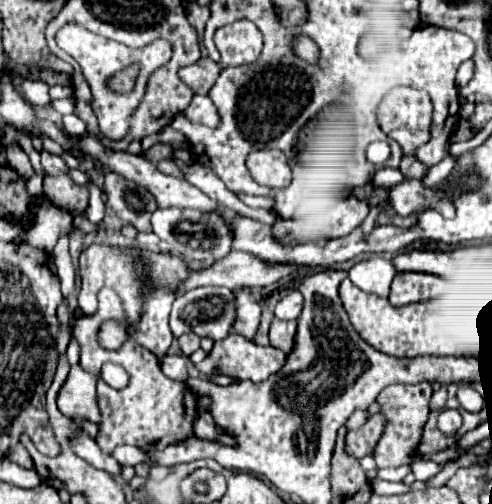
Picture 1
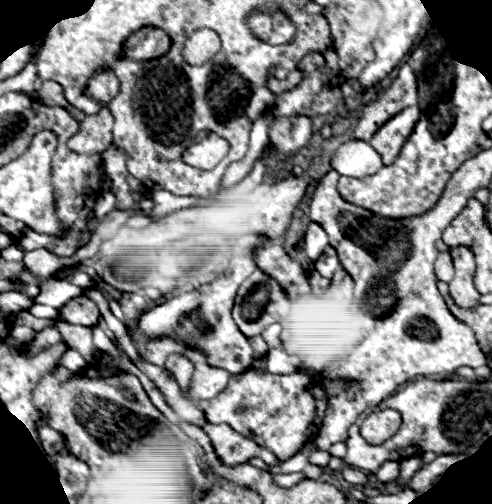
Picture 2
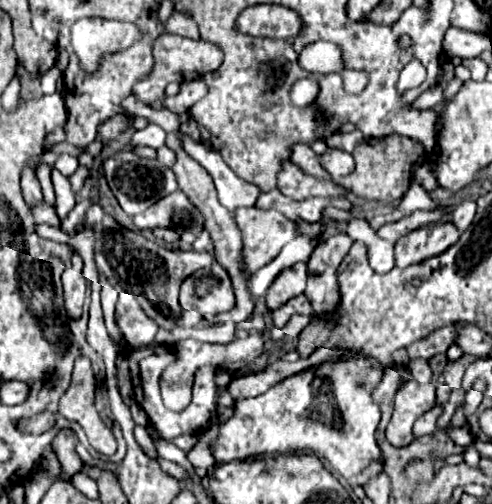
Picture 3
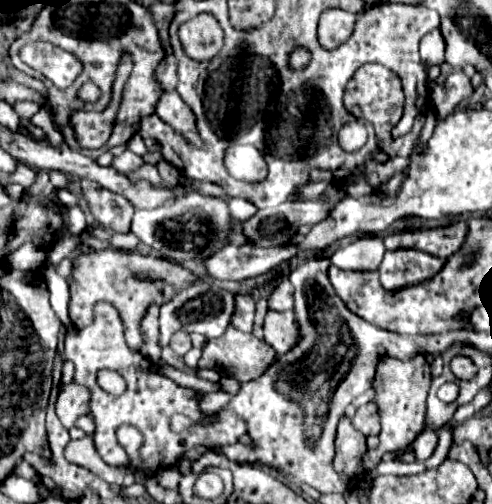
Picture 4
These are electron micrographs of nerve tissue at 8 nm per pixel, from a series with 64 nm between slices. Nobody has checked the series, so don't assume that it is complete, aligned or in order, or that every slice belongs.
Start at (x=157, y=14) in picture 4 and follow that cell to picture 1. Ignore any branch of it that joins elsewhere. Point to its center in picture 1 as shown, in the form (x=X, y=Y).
(x=198, y=15)

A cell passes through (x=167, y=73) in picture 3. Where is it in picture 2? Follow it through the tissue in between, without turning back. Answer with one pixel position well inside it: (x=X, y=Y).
(x=95, y=135)

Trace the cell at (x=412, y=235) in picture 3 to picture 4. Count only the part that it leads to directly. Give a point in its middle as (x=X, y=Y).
(x=402, y=268)

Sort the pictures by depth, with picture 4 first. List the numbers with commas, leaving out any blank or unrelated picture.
4, 1, 2, 3

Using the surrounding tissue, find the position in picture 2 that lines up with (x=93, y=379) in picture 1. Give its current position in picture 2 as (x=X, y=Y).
(x=228, y=427)

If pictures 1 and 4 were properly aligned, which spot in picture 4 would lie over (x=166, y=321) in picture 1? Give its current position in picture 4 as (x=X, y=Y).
(x=157, y=323)

